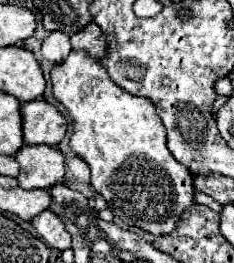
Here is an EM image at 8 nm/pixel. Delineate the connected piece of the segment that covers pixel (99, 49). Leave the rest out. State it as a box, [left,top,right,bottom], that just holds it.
[71,24,107,58]

